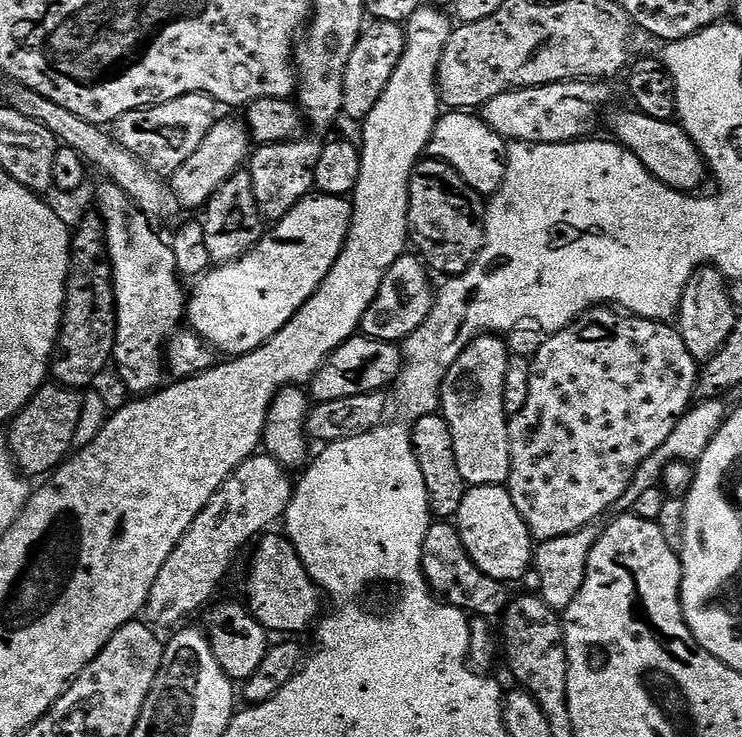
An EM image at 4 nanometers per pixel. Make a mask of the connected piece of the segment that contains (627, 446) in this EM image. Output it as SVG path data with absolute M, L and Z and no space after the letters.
M608 306L589 308L573 324L563 328L561 332L551 333L545 340L548 341L537 350L536 356L531 357L530 395L526 397L526 406L522 406L521 412L508 421L512 473L508 475L506 487L510 498L514 498L514 506L518 506L518 514L522 514L526 526L537 541L574 534L588 524L597 523L601 519L599 516L607 508L616 508L618 498L626 494L638 466L642 466L642 462L646 462L646 458L650 458L650 454L654 454L654 450L658 450L658 446L662 446L662 442L670 438L674 426L678 426L680 419L693 407L698 375L698 361L690 354L690 350L686 350L686 342L682 342L679 331L671 323L643 320L641 316L621 314Z

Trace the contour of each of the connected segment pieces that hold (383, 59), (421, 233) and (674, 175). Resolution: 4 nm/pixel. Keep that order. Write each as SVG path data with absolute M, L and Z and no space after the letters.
M373 19L361 32L354 46L354 54L350 54L350 62L346 62L344 89L342 90L343 115L356 122L363 122L378 106L378 98L382 98L382 90L394 78L394 70L398 62L402 62L402 54L406 46L406 28L403 23L395 24L389 20Z
M425 158L416 165L408 203L410 244L433 273L441 272L444 278L461 276L472 265L484 248L485 215L485 201L449 164Z
M629 110L620 112L612 120L612 132L615 143L624 147L630 154L642 162L646 170L656 179L661 180L666 186L670 186L675 192L695 193L704 184L704 179L709 179L708 166L704 162L704 155L698 150L698 146L687 134L679 123L672 120L659 120L650 118L646 114Z

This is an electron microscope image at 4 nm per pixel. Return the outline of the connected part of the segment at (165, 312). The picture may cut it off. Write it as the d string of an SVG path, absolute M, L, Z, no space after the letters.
M104 182L96 192L98 215L104 222L104 241L108 244L108 264L112 270L112 285L116 295L116 345L112 360L120 380L132 394L151 394L166 380L164 349L168 340L181 327L186 316L186 288L180 285L182 276L176 269L171 243L155 232L153 221L116 184Z

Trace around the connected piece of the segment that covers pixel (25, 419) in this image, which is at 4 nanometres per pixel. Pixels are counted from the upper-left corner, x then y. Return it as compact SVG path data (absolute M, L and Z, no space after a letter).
M48 382L32 395L32 401L10 421L6 429L8 448L21 473L29 477L47 477L64 463L76 443L81 399L79 391Z

